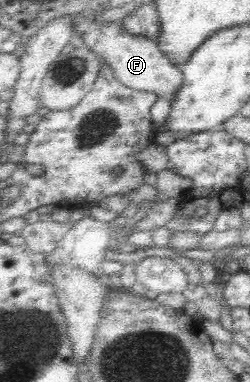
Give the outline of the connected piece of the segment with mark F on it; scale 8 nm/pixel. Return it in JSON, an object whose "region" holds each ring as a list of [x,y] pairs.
{"region":[[[76,17],[77,31],[85,34],[84,42],[92,49],[94,54],[105,60],[115,71],[115,76],[127,88],[139,92],[153,92],[158,98],[164,98],[170,103],[175,100],[177,92],[183,86],[182,66],[174,64],[158,46],[157,41],[149,38],[135,38],[121,31],[119,22],[105,24],[90,21],[86,17]]]}

